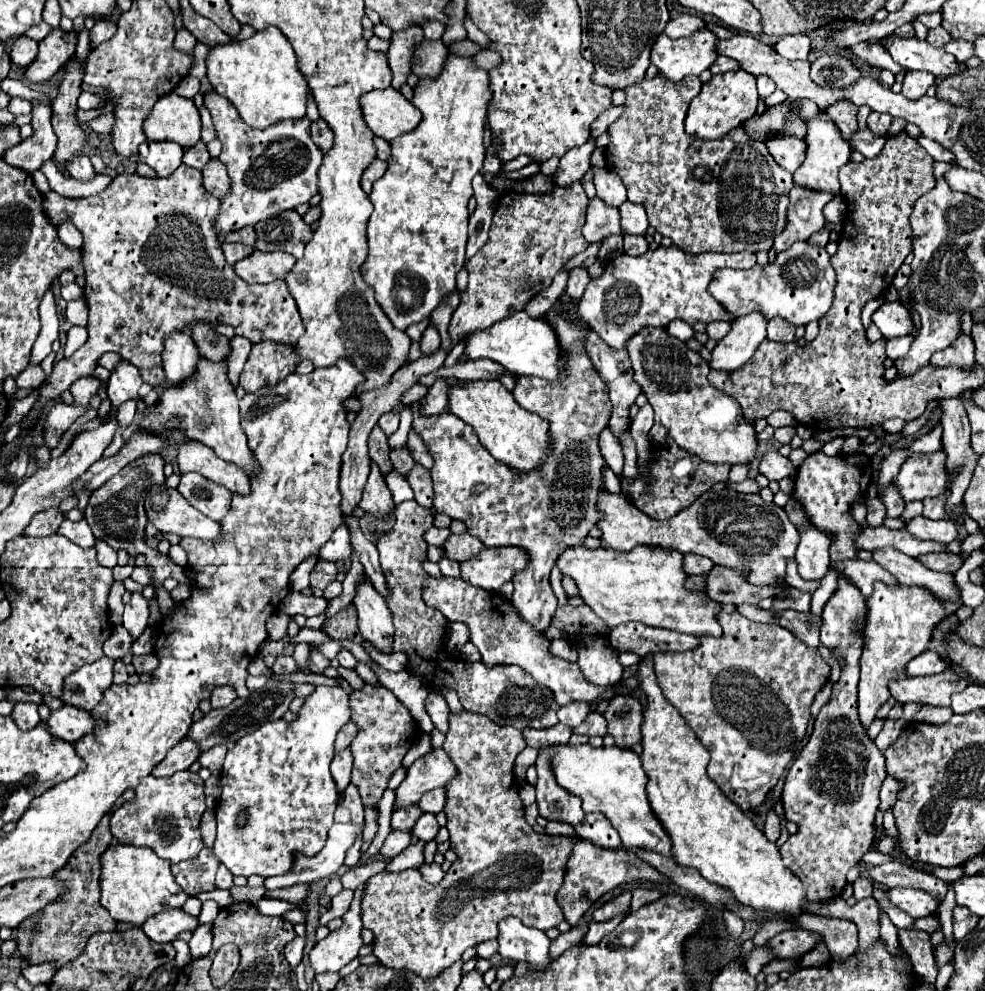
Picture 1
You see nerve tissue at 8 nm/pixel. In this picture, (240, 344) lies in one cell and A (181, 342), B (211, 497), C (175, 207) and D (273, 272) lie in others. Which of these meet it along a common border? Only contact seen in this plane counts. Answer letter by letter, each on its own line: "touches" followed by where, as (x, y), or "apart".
A: apart
B: apart
C: touches (245, 337)
D: apart

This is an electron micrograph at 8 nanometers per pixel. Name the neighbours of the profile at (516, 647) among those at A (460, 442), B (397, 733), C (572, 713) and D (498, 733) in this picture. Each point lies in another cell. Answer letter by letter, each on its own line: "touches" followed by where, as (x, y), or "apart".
A: touches (523, 622)
B: apart
C: touches (580, 702)
D: apart

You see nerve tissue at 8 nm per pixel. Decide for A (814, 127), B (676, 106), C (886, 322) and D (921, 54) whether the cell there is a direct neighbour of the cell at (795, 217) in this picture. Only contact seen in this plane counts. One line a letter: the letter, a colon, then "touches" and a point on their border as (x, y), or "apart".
A: touches (813, 190)
B: touches (787, 215)
C: apart
D: apart

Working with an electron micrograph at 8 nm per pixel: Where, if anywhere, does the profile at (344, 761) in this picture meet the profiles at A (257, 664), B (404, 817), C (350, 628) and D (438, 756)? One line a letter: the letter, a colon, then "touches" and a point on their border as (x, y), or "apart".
A: apart
B: apart
C: apart
D: apart

